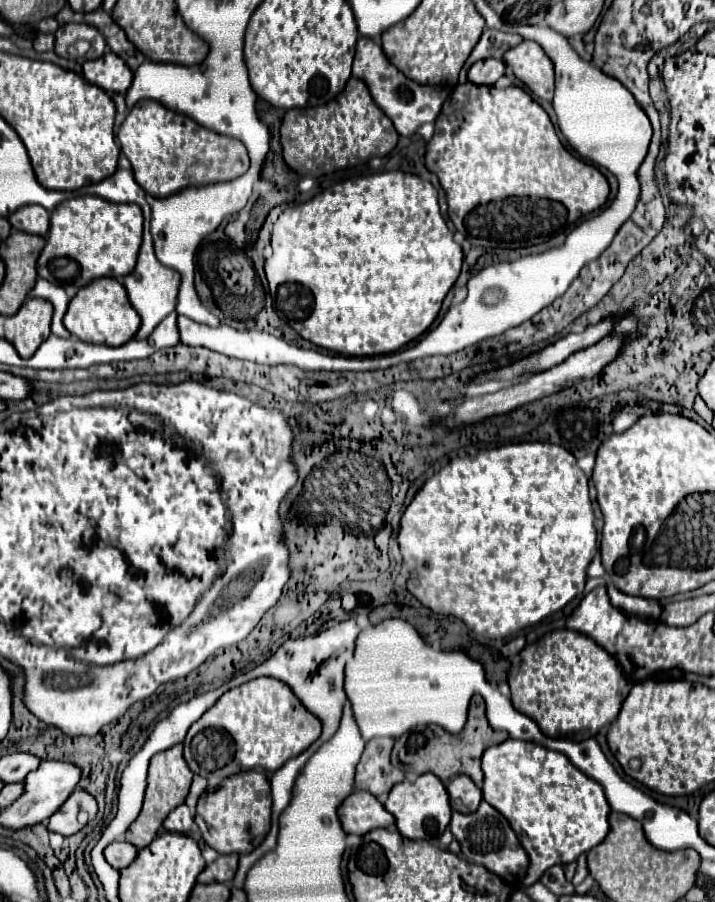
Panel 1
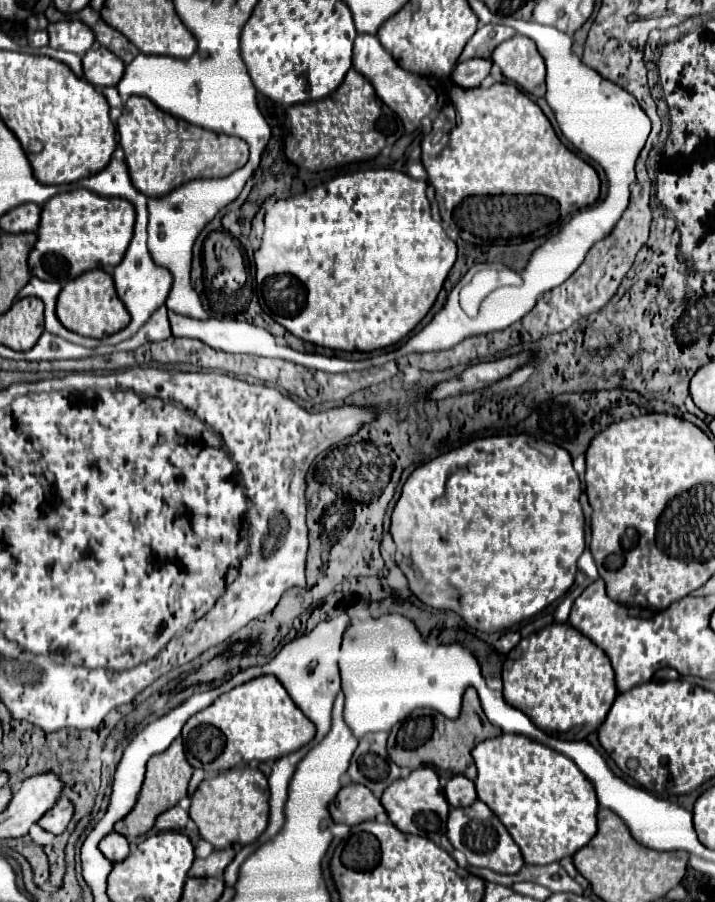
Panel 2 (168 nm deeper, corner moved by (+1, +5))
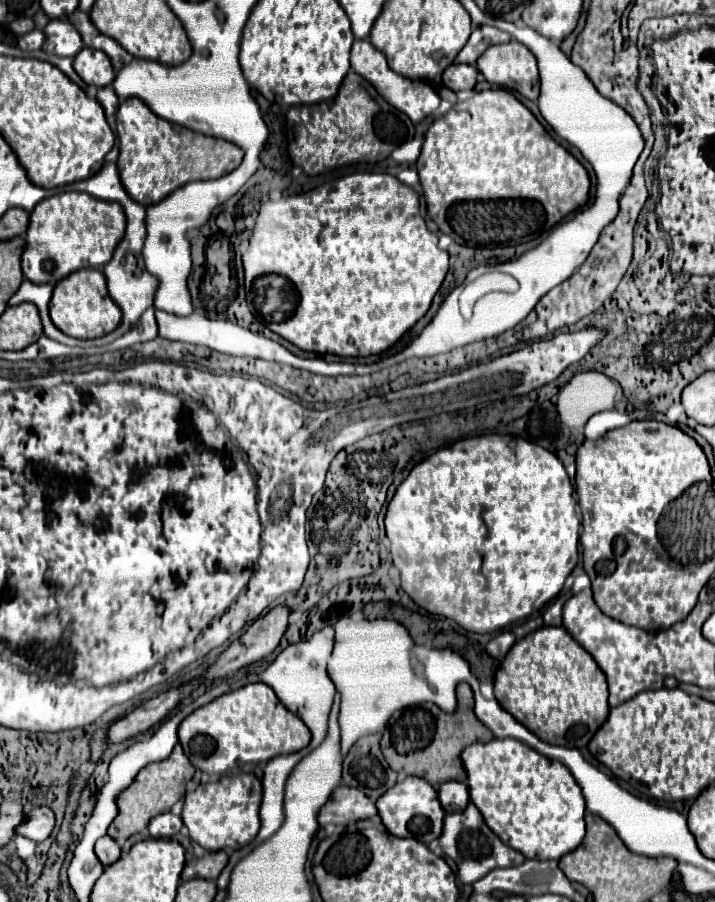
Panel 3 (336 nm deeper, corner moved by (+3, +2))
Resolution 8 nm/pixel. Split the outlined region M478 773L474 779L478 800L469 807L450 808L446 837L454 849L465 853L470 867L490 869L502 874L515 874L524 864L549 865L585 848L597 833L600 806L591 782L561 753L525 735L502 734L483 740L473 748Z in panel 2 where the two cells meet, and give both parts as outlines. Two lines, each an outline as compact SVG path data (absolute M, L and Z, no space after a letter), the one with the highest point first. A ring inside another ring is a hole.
M502 734L483 740L473 748L471 755L478 773L474 779L478 800L483 801L503 823L521 849L525 864L549 865L560 862L563 857L572 857L579 849L585 848L597 833L597 812L600 806L595 788L569 757L518 734Z
M475 800L469 807L450 808L446 837L454 849L465 853L470 867L490 869L502 874L515 874L525 864L521 849L495 813L481 800Z

